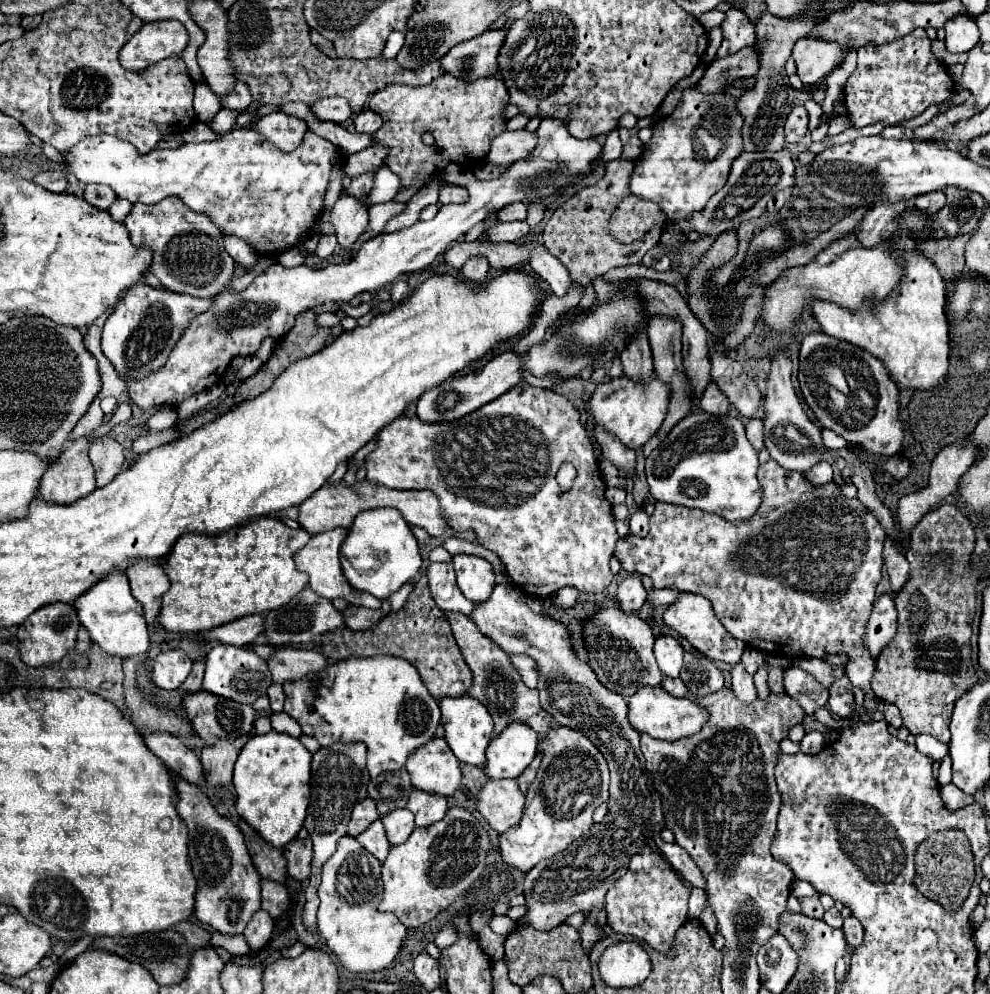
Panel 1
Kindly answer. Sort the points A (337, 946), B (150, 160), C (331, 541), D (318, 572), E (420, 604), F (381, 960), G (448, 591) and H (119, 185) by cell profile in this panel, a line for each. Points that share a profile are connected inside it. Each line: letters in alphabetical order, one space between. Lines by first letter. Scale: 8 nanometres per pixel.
A F
B H
C D
E
G

